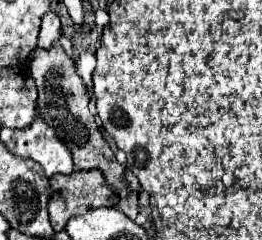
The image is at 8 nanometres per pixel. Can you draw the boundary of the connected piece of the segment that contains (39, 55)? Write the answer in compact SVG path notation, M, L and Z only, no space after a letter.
M54 45L50 51L44 49L34 49L34 53L30 55L30 63L28 63L30 75L36 81L38 87L38 103L36 109L40 111L40 115L54 125L54 129L62 135L62 141L66 141L66 145L72 149L72 157L74 157L74 165L78 169L94 169L98 167L100 171L104 171L104 179L106 183L118 193L120 201L118 201L118 209L122 213L126 213L130 219L134 219L138 215L138 193L136 191L128 191L126 179L124 179L124 167L116 161L110 145L104 141L102 133L98 131L96 119L90 113L90 99L86 93L86 87L82 83L82 79L76 75L76 63L70 59L70 55L66 53L66 49L62 45Z

